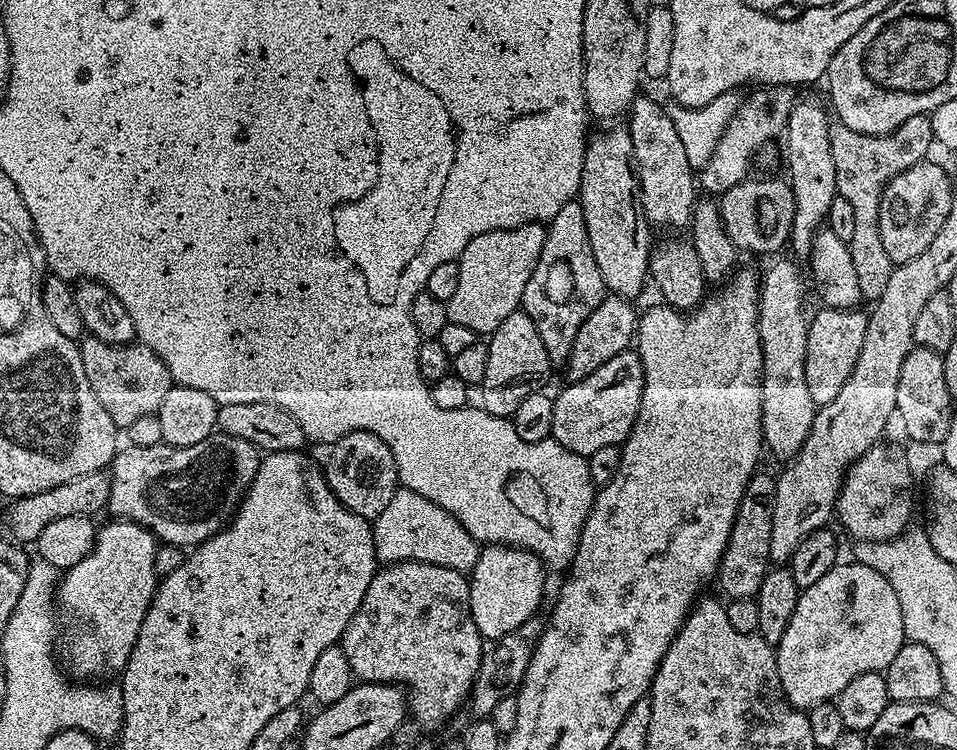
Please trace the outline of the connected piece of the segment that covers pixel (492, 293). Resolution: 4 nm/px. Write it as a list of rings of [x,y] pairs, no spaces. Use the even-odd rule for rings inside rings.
[[[520,224],[517,228],[493,226],[479,232],[458,257],[458,290],[456,300],[464,303],[484,320],[503,322],[521,307],[523,292],[534,280],[540,267],[540,255],[546,239],[546,228],[540,224]]]

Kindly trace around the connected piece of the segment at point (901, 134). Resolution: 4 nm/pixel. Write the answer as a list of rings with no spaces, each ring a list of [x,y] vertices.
[[[915,116],[890,136],[860,136],[857,132],[849,131],[843,135],[845,146],[852,148],[844,162],[842,160],[842,196],[848,200],[856,216],[856,221],[852,220],[850,224],[850,253],[856,274],[856,288],[862,295],[869,296],[869,301],[875,302],[880,299],[882,290],[886,290],[886,282],[894,267],[894,260],[888,257],[889,249],[880,238],[877,220],[882,211],[880,195],[884,192],[884,183],[887,180],[889,183],[890,174],[906,169],[929,155],[928,147],[934,144],[932,120],[928,116]]]

